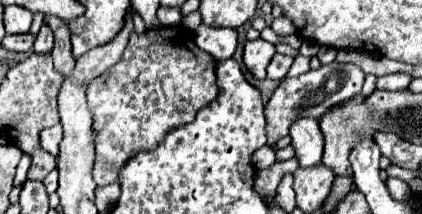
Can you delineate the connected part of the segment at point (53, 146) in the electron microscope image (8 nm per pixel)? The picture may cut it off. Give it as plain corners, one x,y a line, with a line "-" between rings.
53,125
53,127
45,129
45,131
41,131
41,147
43,147
47,153
51,153
53,157
59,155
59,141
61,141
61,135
63,135
61,125

